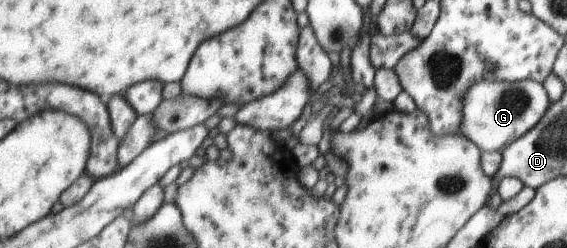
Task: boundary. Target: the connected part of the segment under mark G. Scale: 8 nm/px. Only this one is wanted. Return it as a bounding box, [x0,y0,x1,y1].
[459,80,550,152]

